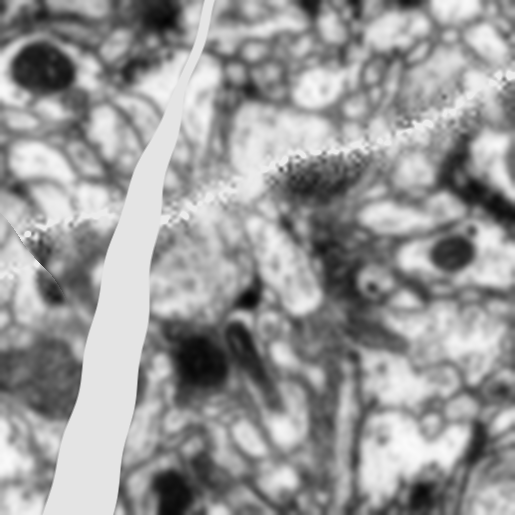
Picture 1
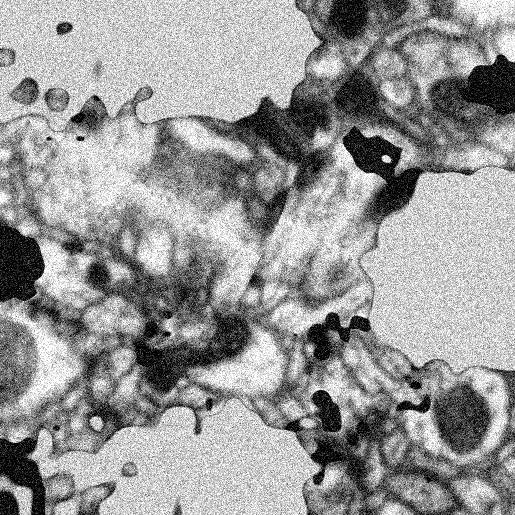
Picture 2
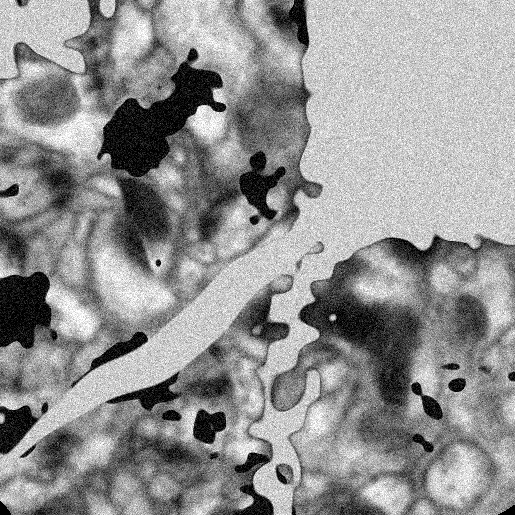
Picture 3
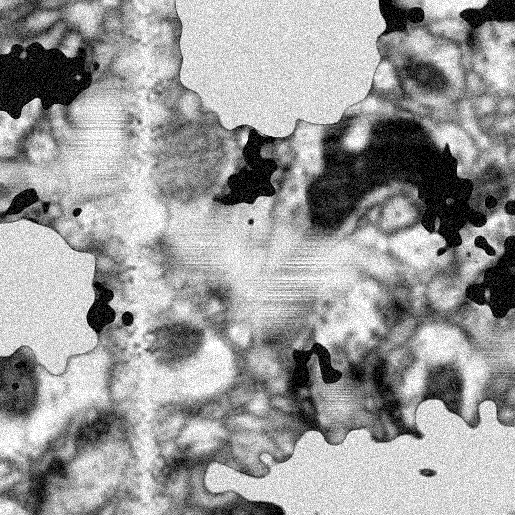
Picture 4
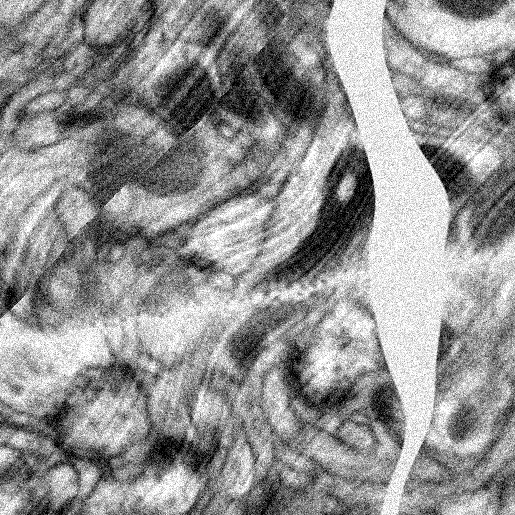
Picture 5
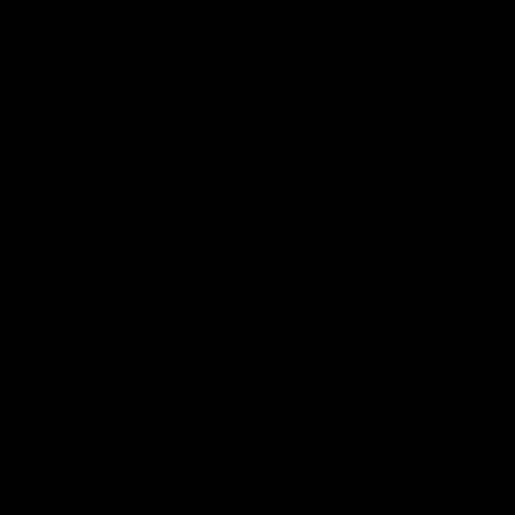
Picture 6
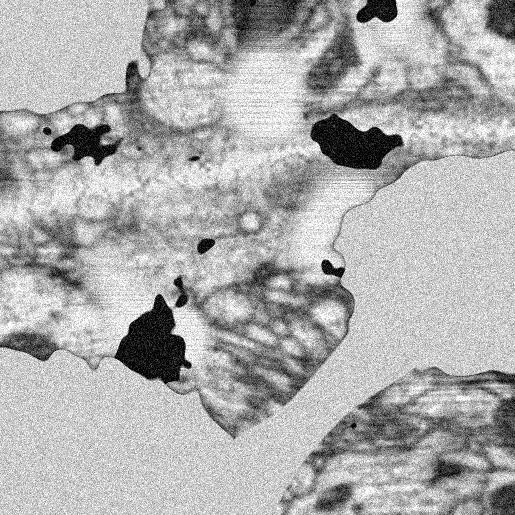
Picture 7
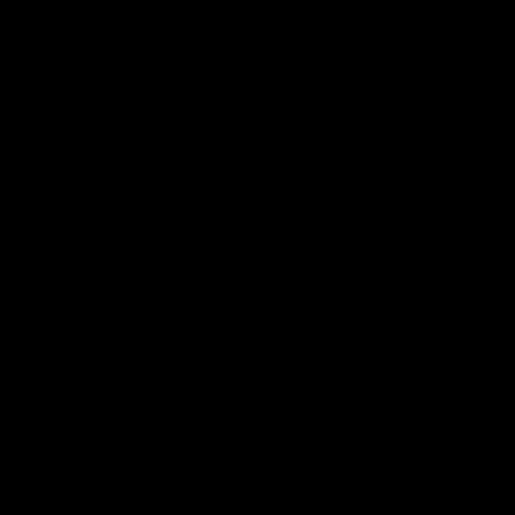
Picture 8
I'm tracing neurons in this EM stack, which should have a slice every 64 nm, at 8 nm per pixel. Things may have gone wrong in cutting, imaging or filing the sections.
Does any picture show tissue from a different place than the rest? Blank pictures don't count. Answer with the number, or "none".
7

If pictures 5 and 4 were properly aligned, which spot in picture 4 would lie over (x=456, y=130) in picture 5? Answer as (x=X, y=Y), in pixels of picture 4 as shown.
(x=431, y=107)

